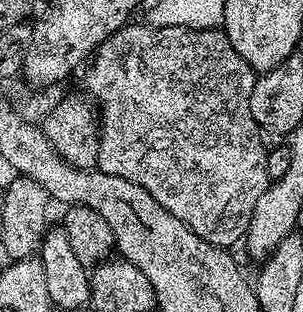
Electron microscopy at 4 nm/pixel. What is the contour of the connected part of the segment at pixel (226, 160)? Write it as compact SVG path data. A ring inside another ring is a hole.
M128 23L123 29L117 29L101 47L96 50L92 60L85 66L86 72L86 89L85 92L96 102L97 108L100 110L100 128L102 138L100 139L100 155L98 156L98 168L102 169L108 175L120 175L120 179L128 179L132 183L136 183L140 187L144 187L144 191L148 191L148 195L152 195L152 199L156 199L156 203L160 203L160 207L164 207L168 211L172 211L172 215L176 215L176 219L180 219L180 223L184 223L192 231L196 231L196 235L200 235L200 239L204 239L213 245L223 247L234 247L234 244L241 242L246 236L246 228L252 223L252 213L256 211L256 201L260 199L260 195L264 195L264 191L270 186L271 179L268 175L268 163L266 162L266 154L268 150L264 147L264 143L260 143L260 128L256 119L252 117L249 100L252 98L253 85L255 83L256 74L254 68L247 63L246 60L238 54L236 47L232 47L232 43L227 39L225 32L221 28L216 29L189 29L188 27L156 27L149 23L143 25L134 25Z

